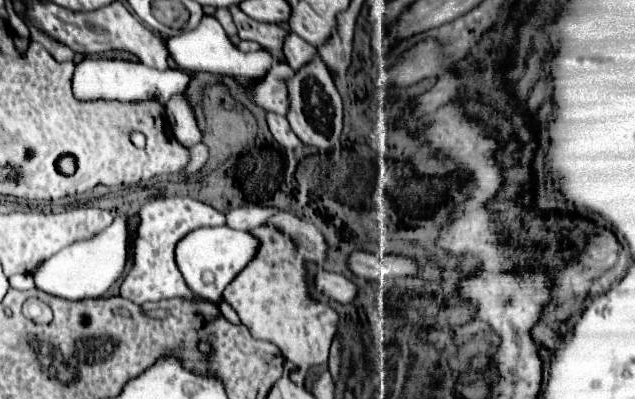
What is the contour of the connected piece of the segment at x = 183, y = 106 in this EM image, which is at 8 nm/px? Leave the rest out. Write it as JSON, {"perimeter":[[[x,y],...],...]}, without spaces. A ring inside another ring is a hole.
{"perimeter":[[[177,92],[165,104],[165,114],[173,126],[175,138],[183,146],[195,146],[201,142],[201,130],[197,126],[195,110],[185,92]]]}

